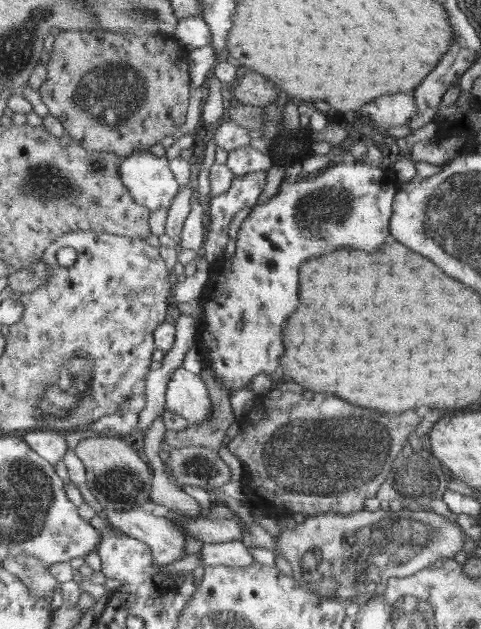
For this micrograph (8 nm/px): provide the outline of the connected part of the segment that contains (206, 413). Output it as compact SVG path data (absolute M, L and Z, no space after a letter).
M177 368L166 393L166 409L198 425L212 418L212 401L206 383L193 372Z

